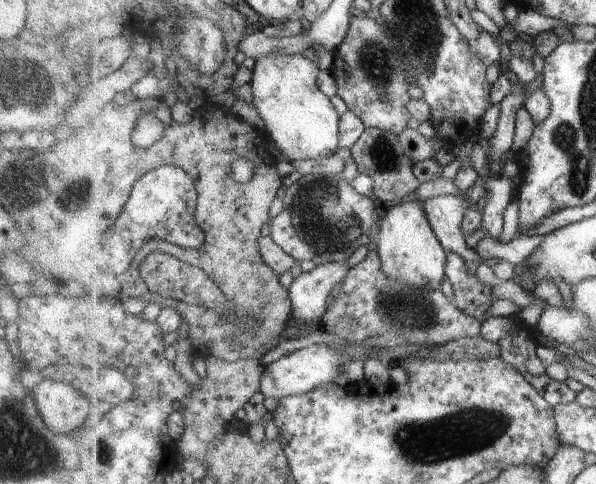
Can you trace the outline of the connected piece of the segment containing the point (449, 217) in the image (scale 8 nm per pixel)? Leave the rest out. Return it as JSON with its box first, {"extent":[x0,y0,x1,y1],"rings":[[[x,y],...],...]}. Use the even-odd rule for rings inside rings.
{"extent":[422,178,486,263],"rings":[[[480,178],[474,187],[468,190],[466,196],[441,195],[422,200],[426,216],[436,236],[439,236],[440,244],[443,244],[448,252],[460,254],[468,263],[478,261],[479,257],[477,252],[469,247],[462,234],[462,220],[470,206],[477,204],[478,200],[486,195],[484,184],[484,178]]]}

